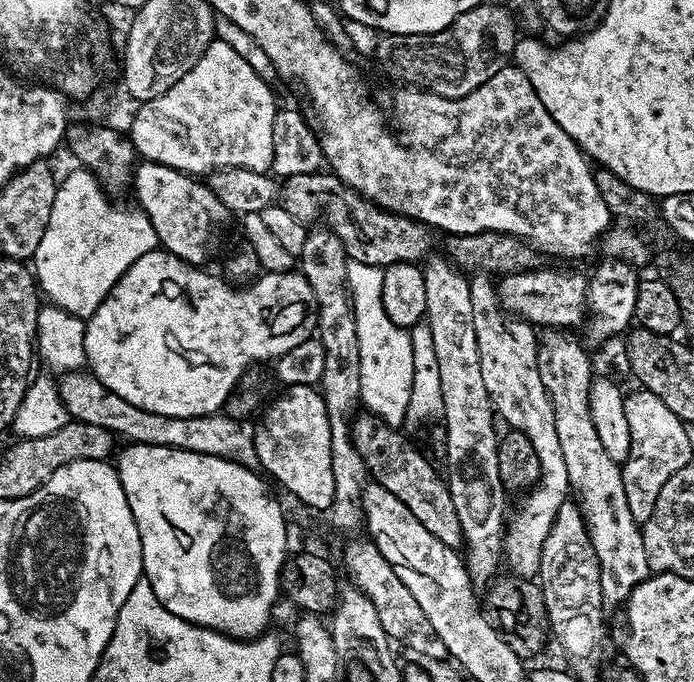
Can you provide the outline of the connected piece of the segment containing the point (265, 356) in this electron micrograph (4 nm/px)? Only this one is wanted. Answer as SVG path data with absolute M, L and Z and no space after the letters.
M155 250L142 254L122 274L120 280L110 289L108 296L94 310L92 316L86 320L84 325L84 359L92 375L98 377L102 382L102 386L106 386L106 390L114 390L114 394L118 394L118 398L126 398L126 402L138 406L138 410L150 410L150 414L166 414L170 418L211 416L223 409L229 394L236 389L236 384L242 378L242 374L247 372L249 368L253 367L257 362L264 362L260 360L274 362L281 353L292 350L294 346L298 346L299 343L306 342L307 339L314 336L314 329L318 324L316 296L312 292L312 287L308 284L308 279L299 271L265 271L259 278L253 279L250 286L241 287L244 288L241 292L236 288L231 288L231 286L236 286L229 283L223 275L221 275L222 277L215 276L212 272L204 271L206 270L203 267L188 264L165 250Z

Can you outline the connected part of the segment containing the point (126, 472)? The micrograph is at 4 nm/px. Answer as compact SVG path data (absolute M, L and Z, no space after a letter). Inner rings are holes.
M129 443L124 447L128 448L121 450L120 457L118 452L114 467L126 490L126 502L130 502L130 510L138 526L144 559L143 579L148 580L150 586L154 586L154 594L158 602L162 602L162 606L166 606L170 614L178 614L178 618L196 624L199 628L212 628L216 632L221 632L223 636L233 636L236 640L250 640L261 635L267 629L264 627L267 626L268 619L272 616L272 607L280 596L280 571L284 568L284 558L289 555L286 548L286 515L280 509L279 502L268 493L268 488L264 485L265 477L259 471L214 454L194 454L190 450L178 450L170 446L153 444Z

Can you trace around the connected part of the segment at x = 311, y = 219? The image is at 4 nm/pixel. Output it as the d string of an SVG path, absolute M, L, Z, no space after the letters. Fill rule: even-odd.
M321 170L310 174L294 174L283 177L278 188L278 204L286 210L286 214L298 218L305 226L315 225L325 216L327 227L331 228L334 234L342 242L349 261L357 260L363 264L369 264L375 268L386 269L392 264L415 264L423 261L429 255L432 240L429 229L421 224L419 220L412 220L409 216L402 216L395 212L381 208L379 204L374 204L367 200L360 192L343 184L331 171Z

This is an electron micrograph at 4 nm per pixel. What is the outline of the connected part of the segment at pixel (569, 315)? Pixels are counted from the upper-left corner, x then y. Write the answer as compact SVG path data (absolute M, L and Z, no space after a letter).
M541 266L531 272L514 272L505 275L501 280L504 281L499 281L498 291L504 307L519 316L521 320L526 320L533 326L547 326L552 330L572 330L575 324L585 323L588 307L588 276L585 273L563 272L560 268Z

